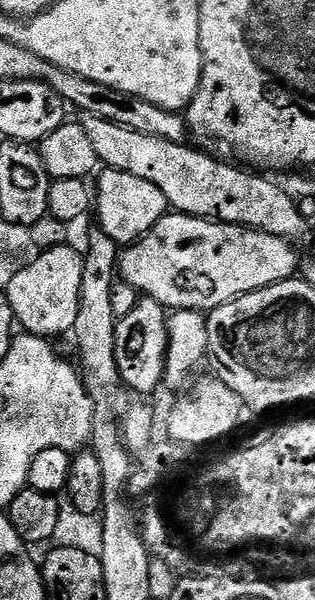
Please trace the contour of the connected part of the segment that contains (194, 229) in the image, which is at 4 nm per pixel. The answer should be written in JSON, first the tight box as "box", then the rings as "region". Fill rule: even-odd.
{"box":[119,211,299,314],"region":[[[174,211],[172,214],[167,214],[157,225],[142,236],[135,244],[130,244],[120,253],[119,256],[119,276],[122,281],[131,286],[135,286],[138,294],[144,294],[148,299],[154,300],[162,304],[167,310],[176,310],[178,312],[200,312],[208,314],[213,309],[223,306],[227,302],[231,302],[235,298],[239,298],[248,292],[254,292],[260,288],[266,288],[272,284],[277,284],[280,280],[291,280],[298,275],[299,264],[297,268],[297,252],[292,243],[288,240],[280,240],[278,236],[272,236],[266,232],[262,232],[256,228],[244,228],[241,224],[223,224],[208,218],[199,216],[187,216],[184,212]]]}

